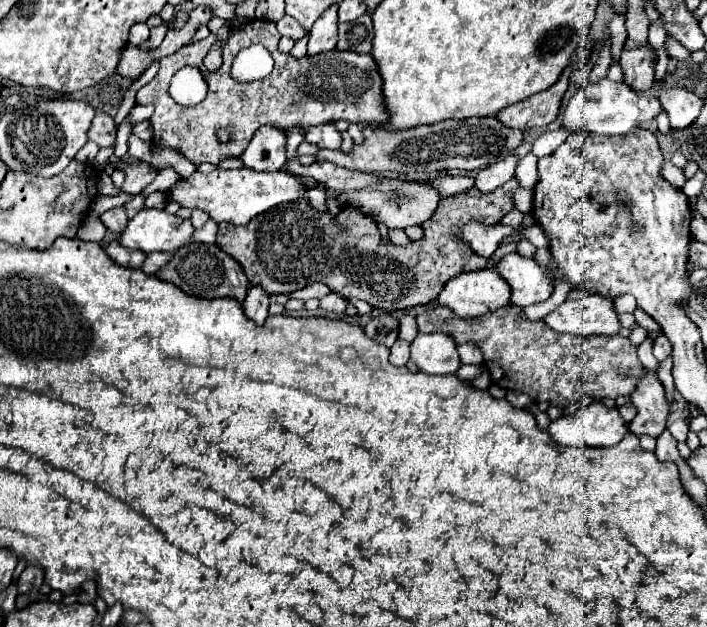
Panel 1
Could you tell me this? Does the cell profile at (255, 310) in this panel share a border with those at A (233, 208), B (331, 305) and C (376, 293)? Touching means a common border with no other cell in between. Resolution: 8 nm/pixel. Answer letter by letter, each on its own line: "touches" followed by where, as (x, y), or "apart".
A: apart
B: apart
C: touches (263, 289)

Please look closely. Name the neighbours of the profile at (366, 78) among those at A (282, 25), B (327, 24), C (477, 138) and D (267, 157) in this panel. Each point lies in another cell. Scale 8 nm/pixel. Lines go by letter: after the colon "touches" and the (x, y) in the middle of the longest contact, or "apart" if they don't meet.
A: touches (277, 30)
B: touches (321, 52)
C: touches (374, 123)
D: touches (255, 131)

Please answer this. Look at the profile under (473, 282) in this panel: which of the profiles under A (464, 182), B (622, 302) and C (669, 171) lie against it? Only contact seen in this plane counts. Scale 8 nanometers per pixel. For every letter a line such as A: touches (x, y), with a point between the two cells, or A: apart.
A: apart
B: apart
C: apart

